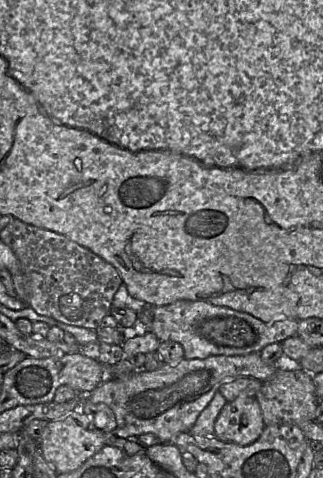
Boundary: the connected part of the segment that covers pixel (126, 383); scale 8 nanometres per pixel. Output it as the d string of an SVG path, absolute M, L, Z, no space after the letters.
M259 352L233 356L215 355L205 359L183 358L176 364L164 363L153 371L138 369L127 377L105 379L83 399L109 406L116 416L117 427L130 435L150 433L162 443L173 443L177 435L189 432L223 384L242 377L266 381L276 370L277 365L262 360Z

